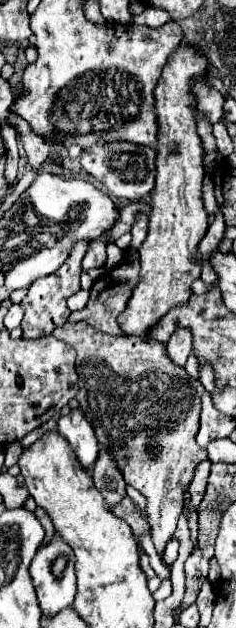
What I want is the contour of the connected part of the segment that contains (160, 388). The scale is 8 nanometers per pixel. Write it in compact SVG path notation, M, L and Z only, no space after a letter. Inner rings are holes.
M68 322L64 324L64 328L58 328L54 336L72 346L78 354L76 370L80 376L80 390L76 400L96 432L100 450L110 452L126 484L136 488L146 498L152 542L156 552L162 556L166 542L172 538L172 532L176 530L176 522L184 508L184 488L190 484L196 464L208 458L207 450L196 444L200 422L200 394L204 392L204 386L198 380L192 380L184 368L172 364L166 356L164 344L158 340L140 340L138 336L110 336L86 322Z

